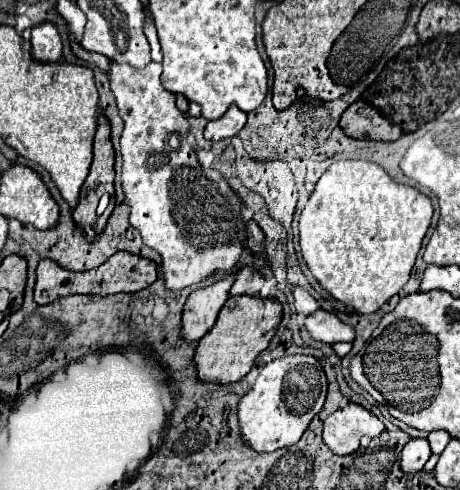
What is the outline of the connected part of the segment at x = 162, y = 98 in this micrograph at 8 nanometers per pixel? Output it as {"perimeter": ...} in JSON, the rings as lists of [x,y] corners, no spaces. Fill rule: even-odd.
{"perimeter":[[[111,61],[111,91],[117,99],[119,115],[125,121],[121,135],[121,183],[129,205],[129,223],[141,233],[143,245],[161,255],[165,287],[171,291],[199,285],[215,271],[229,271],[247,249],[247,219],[237,191],[213,169],[203,169],[187,139],[187,117],[175,107],[175,95],[161,85],[161,65],[149,63],[145,69],[117,65]]]}

